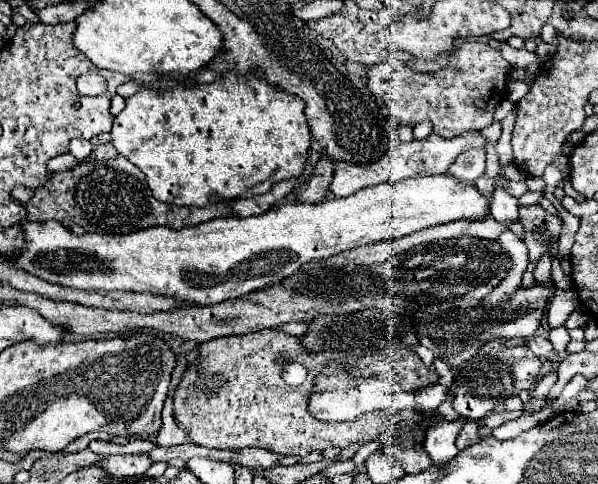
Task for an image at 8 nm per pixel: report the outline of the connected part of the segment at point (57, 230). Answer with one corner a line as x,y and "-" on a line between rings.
448,174
438,176
420,176
406,178
400,182
376,184
370,188
362,188
358,194
346,198
324,200
320,204
280,204
260,216
248,218
216,218
204,224
188,226
182,230
172,228
146,228
132,234
84,234
74,236
68,228
58,222
26,222
26,246
20,252
20,260
16,268
24,268
34,276
78,288
78,290
126,290
126,292
148,292
158,296
168,296
176,300
186,300
188,304
210,306
224,300
240,298
248,292
284,280
286,276
300,270
304,264
316,260
328,260
344,250
352,250
358,246
374,244
380,240
394,240
416,230
424,230
438,224
448,224
454,220
482,220
490,210
490,200
478,190
472,182
456,180

